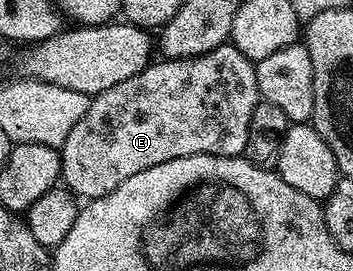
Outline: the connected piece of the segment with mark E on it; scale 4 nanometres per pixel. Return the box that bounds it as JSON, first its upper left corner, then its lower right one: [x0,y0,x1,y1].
[59,42,259,201]

